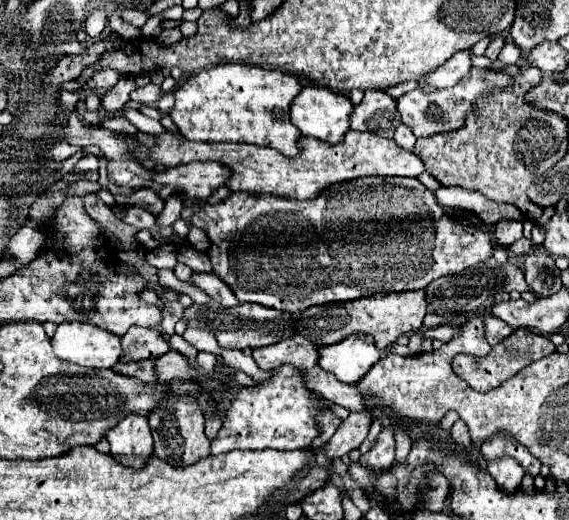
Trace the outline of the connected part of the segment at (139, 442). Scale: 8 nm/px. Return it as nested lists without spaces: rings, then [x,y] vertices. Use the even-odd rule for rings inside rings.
[[[128,413],[118,421],[116,427],[108,431],[106,437],[110,441],[112,453],[118,455],[128,467],[140,469],[152,453],[152,435],[144,415]]]

